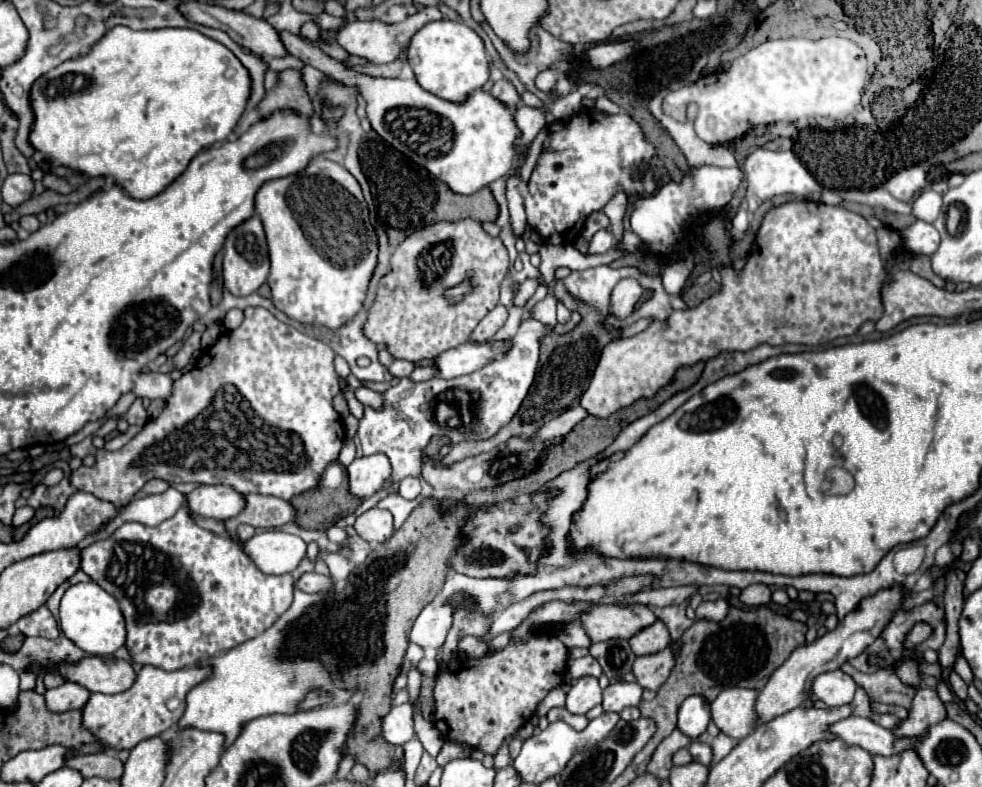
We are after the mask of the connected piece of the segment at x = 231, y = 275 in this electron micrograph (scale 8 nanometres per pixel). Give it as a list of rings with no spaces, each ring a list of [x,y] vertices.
[[[257,215],[249,217],[241,225],[237,225],[225,239],[223,245],[223,285],[231,295],[251,295],[255,293],[269,275],[269,255],[263,235],[263,225]]]

